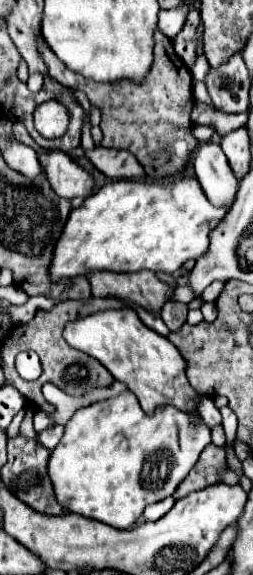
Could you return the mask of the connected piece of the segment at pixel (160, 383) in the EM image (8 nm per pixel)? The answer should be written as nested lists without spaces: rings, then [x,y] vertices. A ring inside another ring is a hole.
[[[112,309],[88,315],[86,319],[68,323],[64,339],[70,347],[100,359],[116,381],[126,383],[126,387],[138,397],[146,415],[154,415],[154,411],[162,405],[172,405],[192,417],[198,415],[198,393],[188,383],[186,361],[166,337],[148,329],[136,311]]]

